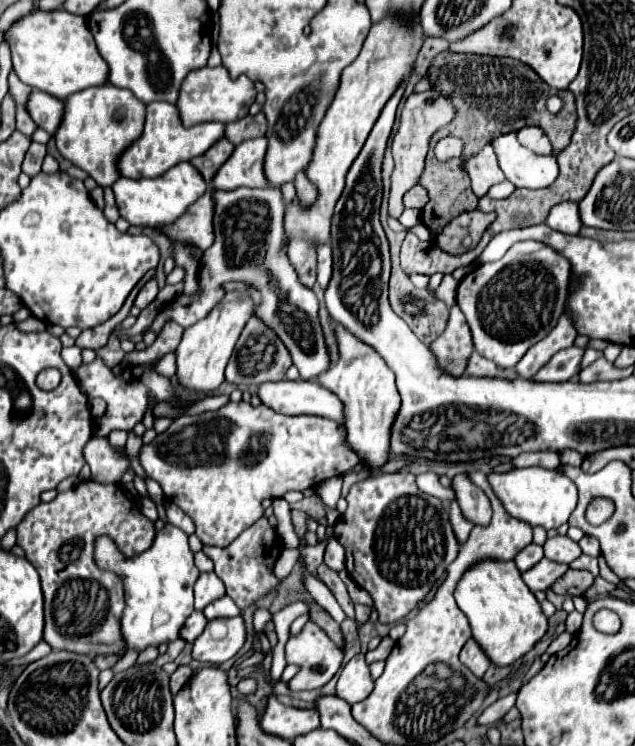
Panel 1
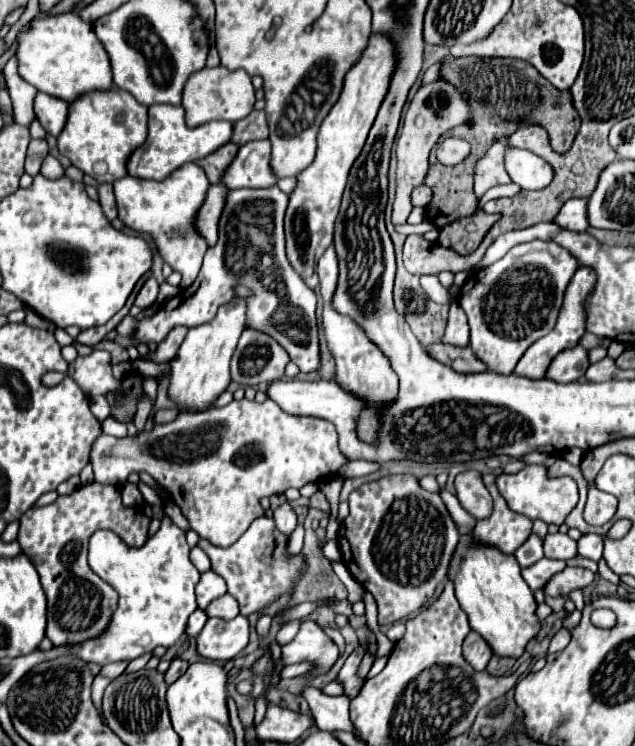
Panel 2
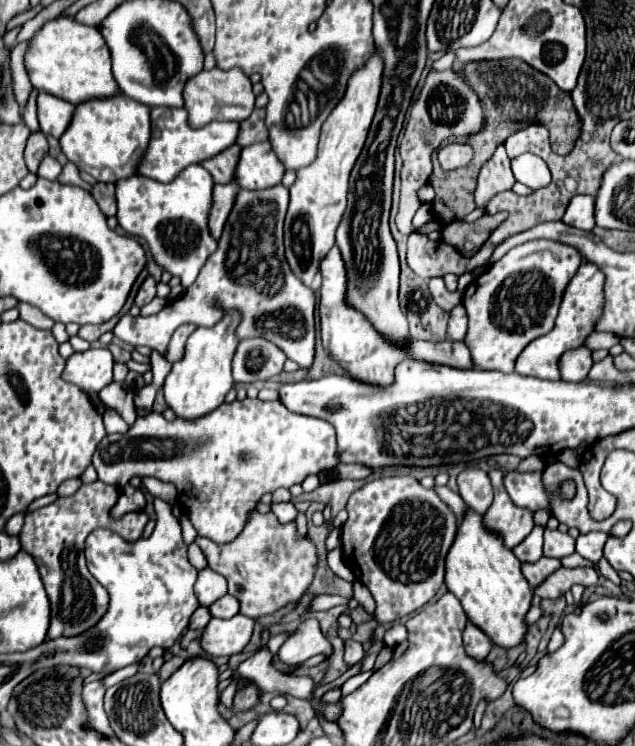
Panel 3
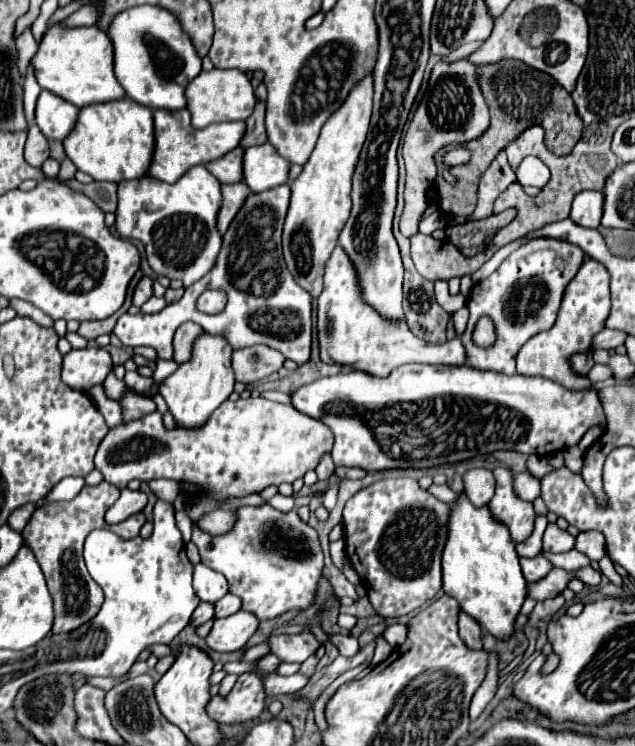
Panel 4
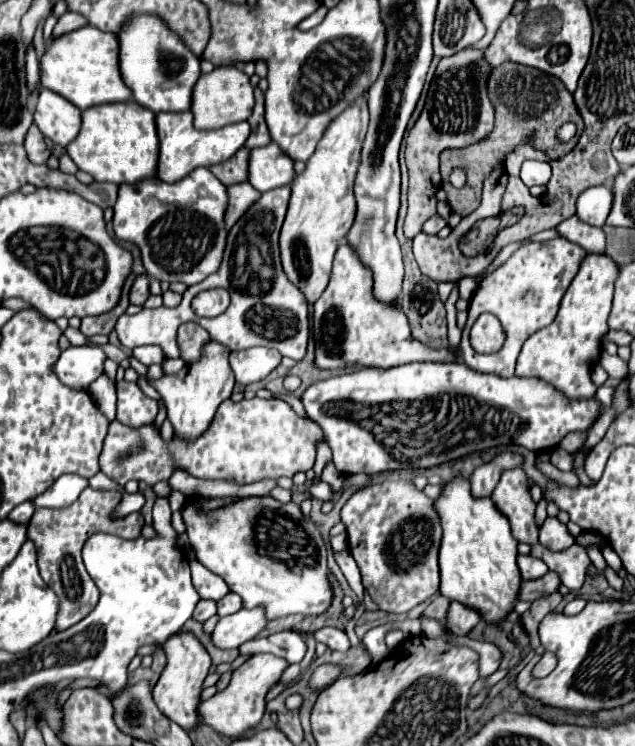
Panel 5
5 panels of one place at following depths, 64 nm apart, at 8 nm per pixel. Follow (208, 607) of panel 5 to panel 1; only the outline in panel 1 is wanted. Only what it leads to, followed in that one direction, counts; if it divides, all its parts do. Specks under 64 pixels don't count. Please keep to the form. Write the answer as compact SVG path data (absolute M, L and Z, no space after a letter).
M192 612L192 616L188 616L188 620L184 622L184 628L180 630L180 638L186 642L194 642L204 632L206 622L208 620L204 618L202 612Z

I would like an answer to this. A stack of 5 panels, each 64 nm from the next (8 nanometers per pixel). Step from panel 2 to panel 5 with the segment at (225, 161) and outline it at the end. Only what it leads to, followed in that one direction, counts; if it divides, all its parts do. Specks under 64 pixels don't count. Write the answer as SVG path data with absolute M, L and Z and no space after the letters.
M240 148L240 152L236 152L236 156L232 156L232 160L226 160L226 164L216 164L216 168L210 168L212 174L224 184L238 184L238 182L246 182L248 180L248 148Z

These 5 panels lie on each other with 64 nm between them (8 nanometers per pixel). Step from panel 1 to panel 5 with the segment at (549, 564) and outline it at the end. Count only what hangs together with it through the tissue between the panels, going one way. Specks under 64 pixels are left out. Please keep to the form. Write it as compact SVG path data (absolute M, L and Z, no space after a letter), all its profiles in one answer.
M518 556L518 566L524 580L536 580L546 574L546 564L534 556Z

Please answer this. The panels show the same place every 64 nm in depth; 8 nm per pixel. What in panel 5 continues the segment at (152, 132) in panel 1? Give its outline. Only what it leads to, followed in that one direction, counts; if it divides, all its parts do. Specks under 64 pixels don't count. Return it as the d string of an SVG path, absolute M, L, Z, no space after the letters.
M158 112L156 114L156 128L158 128L158 140L160 140L160 152L158 152L158 166L156 166L156 178L162 182L178 182L186 174L190 174L198 166L214 166L230 156L236 154L238 148L244 146L244 140L250 134L248 122L228 124L218 130L196 130L192 126L192 112Z

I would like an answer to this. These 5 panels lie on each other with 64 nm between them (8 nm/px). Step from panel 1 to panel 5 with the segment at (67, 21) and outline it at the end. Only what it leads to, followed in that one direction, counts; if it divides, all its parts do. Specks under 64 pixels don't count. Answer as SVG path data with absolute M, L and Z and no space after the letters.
M92 26L52 36L40 58L40 86L64 96L80 110L106 102L130 100L130 90L124 86L118 70L118 38Z

